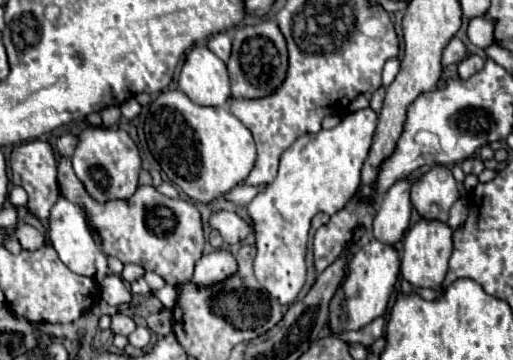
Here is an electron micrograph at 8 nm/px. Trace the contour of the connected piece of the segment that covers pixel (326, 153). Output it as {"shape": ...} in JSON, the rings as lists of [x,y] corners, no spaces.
{"shape":[[[367,107],[347,115],[329,131],[321,129],[317,135],[299,137],[283,151],[275,181],[247,205],[255,231],[255,247],[259,247],[259,255],[253,263],[255,277],[281,305],[293,303],[305,283],[307,233],[313,215],[319,211],[335,215],[357,191],[363,159],[371,147],[371,135],[375,135],[375,119],[377,113]]]}

